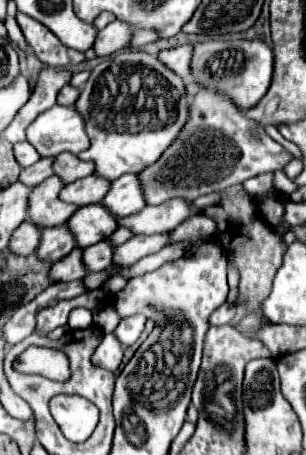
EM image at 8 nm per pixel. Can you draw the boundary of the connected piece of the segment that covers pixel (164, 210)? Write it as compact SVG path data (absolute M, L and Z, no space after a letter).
M172 198L158 206L144 206L140 212L130 214L126 218L118 218L118 226L128 228L136 236L138 234L150 236L150 234L162 234L176 228L176 224L180 224L188 216L192 216L190 202Z

